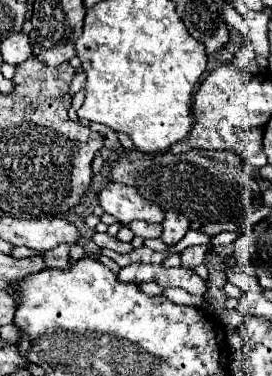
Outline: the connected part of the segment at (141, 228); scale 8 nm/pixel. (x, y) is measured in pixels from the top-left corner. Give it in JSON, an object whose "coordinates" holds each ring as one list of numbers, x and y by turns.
{"coordinates":[[136,220,132,224,128,224,128,226,130,226,130,230,136,236,140,236,144,240,148,240,148,238,160,238,160,234,162,234,162,226,160,224,148,224,148,222]]}

